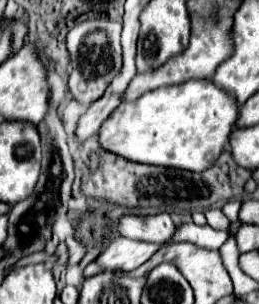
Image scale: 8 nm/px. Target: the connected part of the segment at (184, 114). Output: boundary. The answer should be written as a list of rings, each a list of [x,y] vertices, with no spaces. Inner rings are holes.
[[[211,80],[185,82],[181,86],[151,90],[135,102],[117,106],[99,130],[99,146],[131,162],[203,172],[223,152],[235,120],[237,104],[229,94],[213,86]]]

